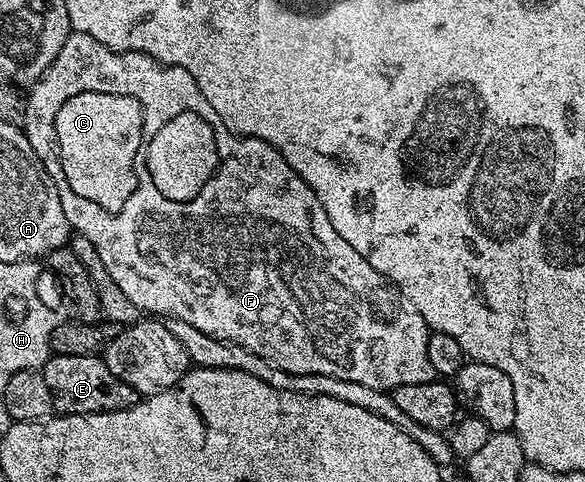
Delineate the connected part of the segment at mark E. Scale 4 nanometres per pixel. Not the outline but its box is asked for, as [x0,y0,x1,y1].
[42,355,138,415]

